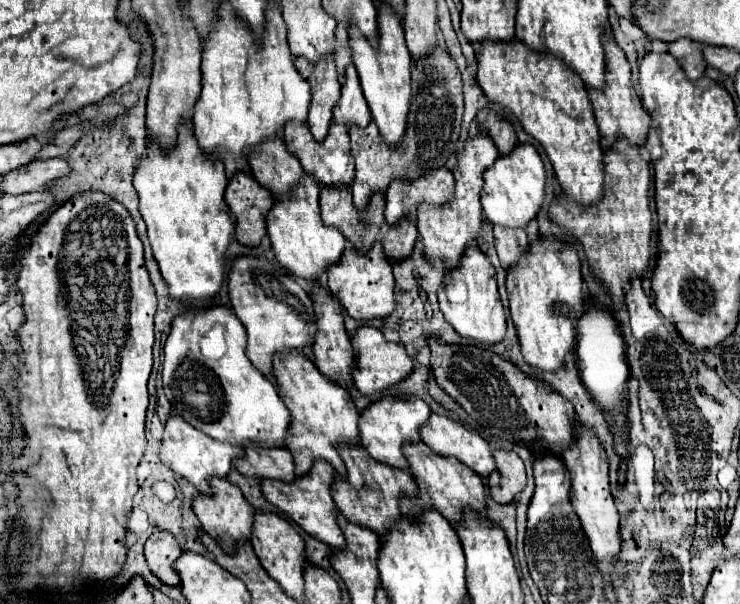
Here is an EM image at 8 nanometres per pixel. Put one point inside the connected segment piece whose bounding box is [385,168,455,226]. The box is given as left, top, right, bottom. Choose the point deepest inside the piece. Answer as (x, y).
(437, 188)

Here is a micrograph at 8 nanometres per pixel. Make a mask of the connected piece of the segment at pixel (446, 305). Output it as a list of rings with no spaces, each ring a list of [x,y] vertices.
[[[471,242],[465,250],[465,258],[457,266],[457,270],[449,272],[439,290],[439,306],[445,320],[455,328],[461,338],[469,338],[483,344],[497,344],[505,338],[507,322],[505,312],[497,294],[497,278],[495,268],[487,260],[487,256]]]

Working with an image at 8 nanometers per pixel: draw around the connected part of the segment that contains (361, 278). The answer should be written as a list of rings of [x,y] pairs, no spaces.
[[[375,244],[365,256],[355,248],[347,248],[343,252],[339,264],[331,266],[329,272],[329,290],[347,310],[347,314],[355,320],[375,320],[391,316],[395,304],[395,278],[391,272],[391,264],[383,254],[381,244]]]

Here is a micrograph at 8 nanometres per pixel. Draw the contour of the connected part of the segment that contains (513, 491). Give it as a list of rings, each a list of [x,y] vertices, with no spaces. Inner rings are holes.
[[[495,450],[493,458],[497,462],[495,472],[489,476],[491,498],[495,502],[511,502],[525,488],[525,468],[515,452]]]

